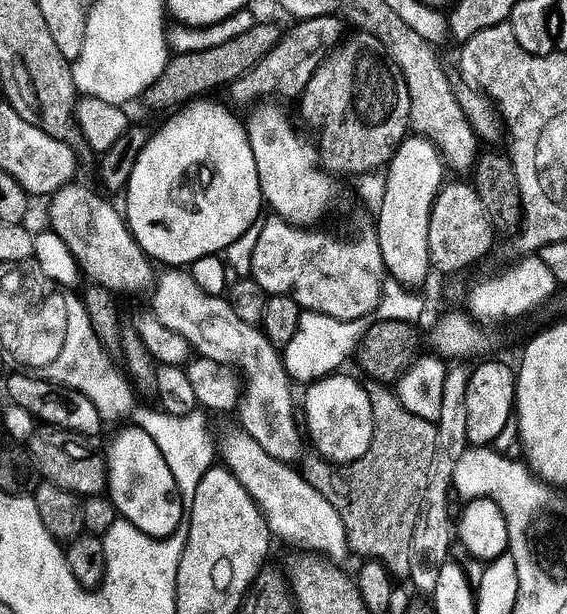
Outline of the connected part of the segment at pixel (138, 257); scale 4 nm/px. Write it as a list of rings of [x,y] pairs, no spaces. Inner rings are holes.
[[[81,184],[64,187],[57,194],[51,195],[52,222],[50,228],[70,248],[83,277],[89,283],[96,283],[116,294],[140,294],[151,291],[154,286],[154,269],[144,249],[128,233],[128,224],[123,213],[120,214],[107,202],[107,197],[99,198],[92,190]],[[124,238],[124,246],[120,246]]]

